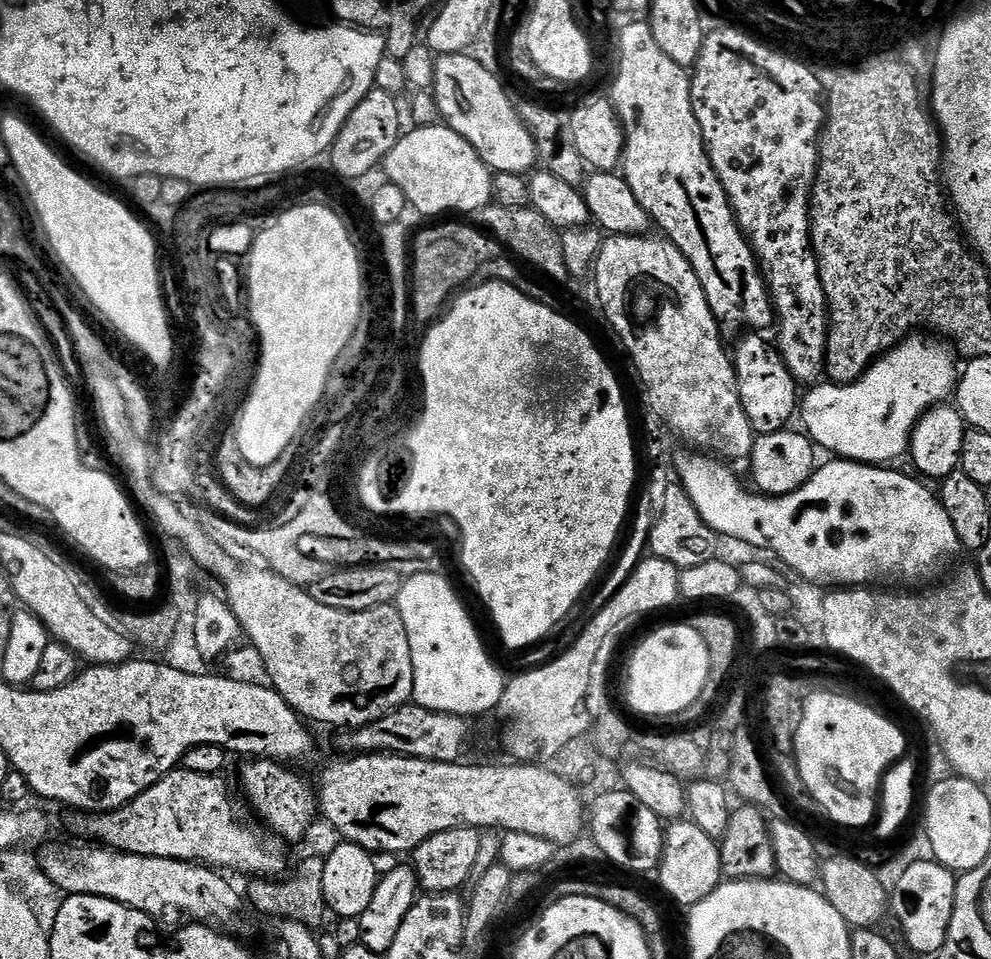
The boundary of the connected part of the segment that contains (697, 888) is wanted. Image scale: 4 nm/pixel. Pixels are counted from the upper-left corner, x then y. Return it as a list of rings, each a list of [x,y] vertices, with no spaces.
[[[681,818],[675,822],[669,823],[664,829],[664,853],[660,859],[658,877],[659,876],[660,884],[664,887],[664,892],[670,899],[677,900],[678,903],[685,904],[685,906],[702,902],[724,880],[719,843],[712,840],[710,834],[698,830],[698,826],[693,824],[691,819]]]

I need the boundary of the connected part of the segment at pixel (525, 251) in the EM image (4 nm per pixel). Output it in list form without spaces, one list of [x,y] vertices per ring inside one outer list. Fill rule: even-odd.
[[[493,202],[474,213],[474,224],[481,230],[487,230],[491,239],[495,240],[497,245],[504,247],[505,244],[509,248],[507,251],[517,261],[523,262],[525,265],[533,264],[533,266],[528,266],[535,269],[537,273],[545,272],[549,276],[549,278],[547,277],[549,281],[569,279],[566,260],[563,257],[561,233],[550,221],[542,218],[542,214],[538,214],[535,208],[531,206],[515,208],[514,206],[502,206]]]

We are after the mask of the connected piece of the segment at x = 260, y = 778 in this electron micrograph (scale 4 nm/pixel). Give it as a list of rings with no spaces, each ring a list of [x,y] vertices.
[[[256,758],[248,764],[240,772],[240,780],[244,783],[244,792],[248,795],[248,800],[252,803],[252,808],[258,815],[264,819],[264,824],[269,828],[267,831],[273,837],[279,838],[281,841],[300,840],[312,828],[312,819],[318,816],[318,796],[312,788],[299,776],[296,772],[291,772],[291,767],[285,766],[283,763],[270,760],[267,758]]]

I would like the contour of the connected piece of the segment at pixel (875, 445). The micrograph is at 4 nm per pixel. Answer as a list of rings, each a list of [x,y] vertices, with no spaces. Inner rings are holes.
[[[909,334],[892,348],[885,352],[879,360],[875,360],[866,371],[854,382],[837,384],[835,382],[816,382],[803,393],[798,404],[798,420],[801,420],[803,431],[817,449],[832,452],[833,457],[841,460],[855,460],[857,464],[873,466],[888,466],[900,455],[909,451],[912,442],[912,432],[916,423],[928,413],[931,408],[943,405],[944,400],[953,395],[958,383],[957,353],[951,343],[940,338],[927,340],[924,334]]]

